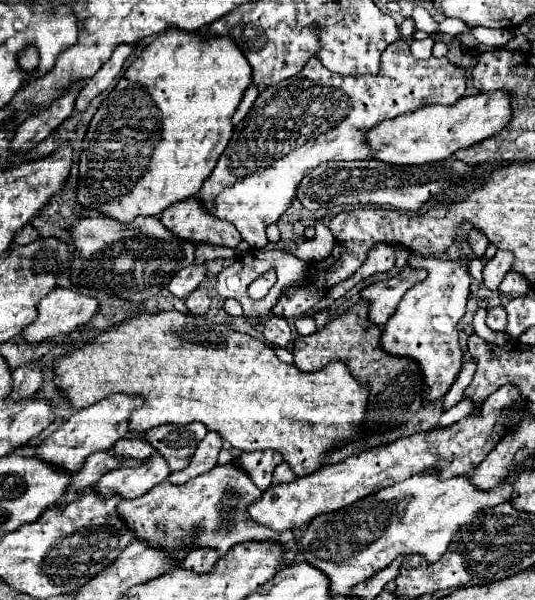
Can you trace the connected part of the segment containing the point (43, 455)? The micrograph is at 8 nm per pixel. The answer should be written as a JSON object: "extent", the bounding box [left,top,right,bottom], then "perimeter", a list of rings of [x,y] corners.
{"extent":[37,393,143,473],"perimeter":[[[115,393],[113,397],[107,397],[91,407],[85,407],[77,413],[73,413],[53,435],[49,435],[39,447],[37,447],[37,457],[41,461],[47,461],[49,465],[65,471],[65,473],[75,473],[79,465],[83,465],[85,457],[97,451],[109,451],[113,449],[115,441],[127,437],[127,415],[143,405],[143,397],[127,395],[127,393]]]}

